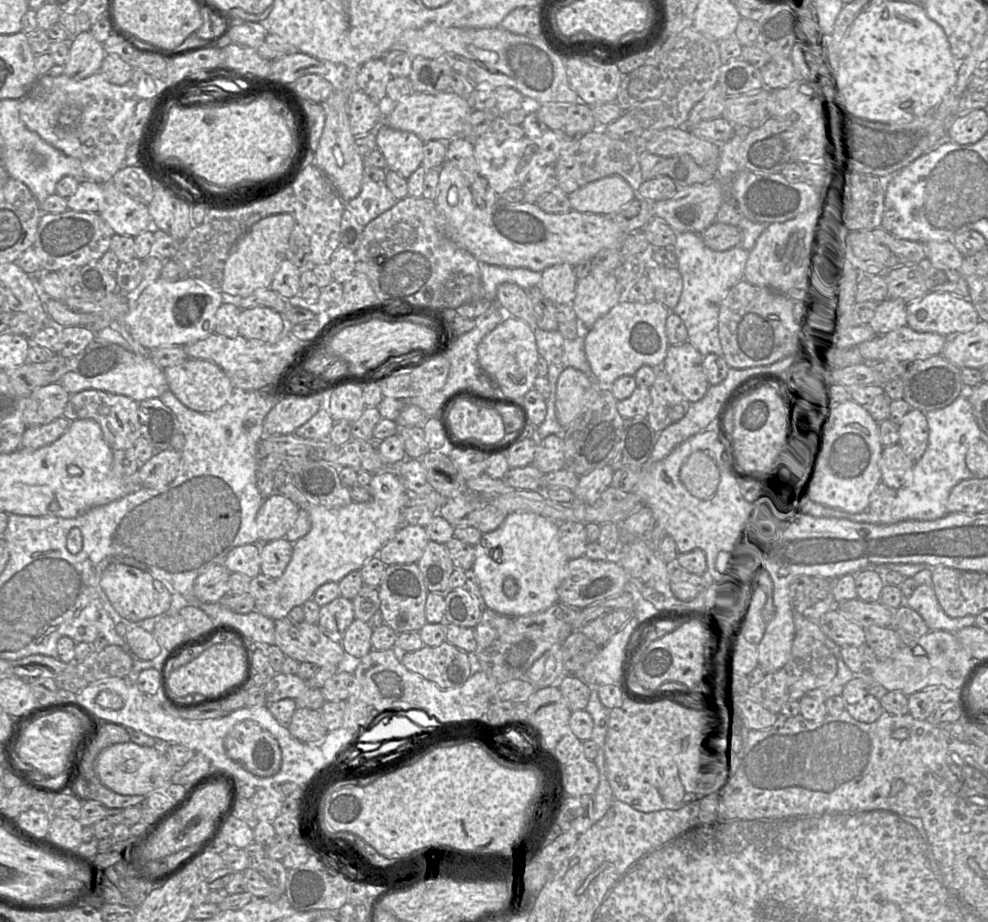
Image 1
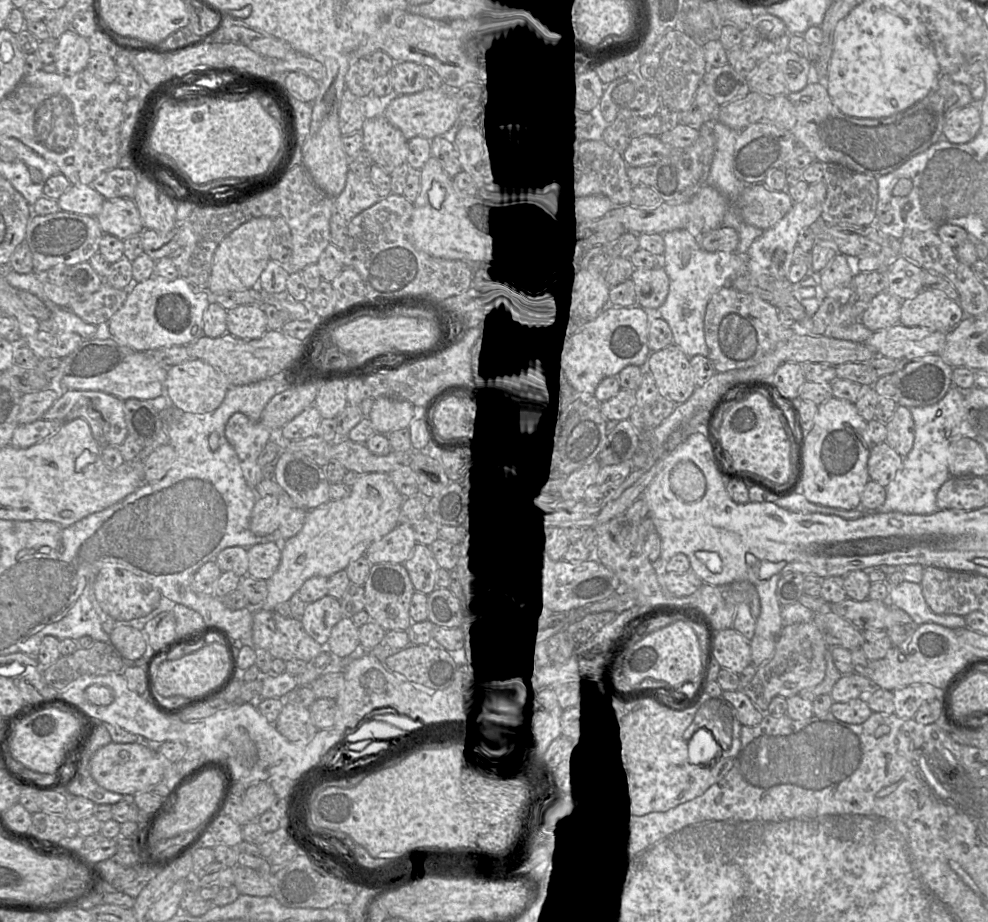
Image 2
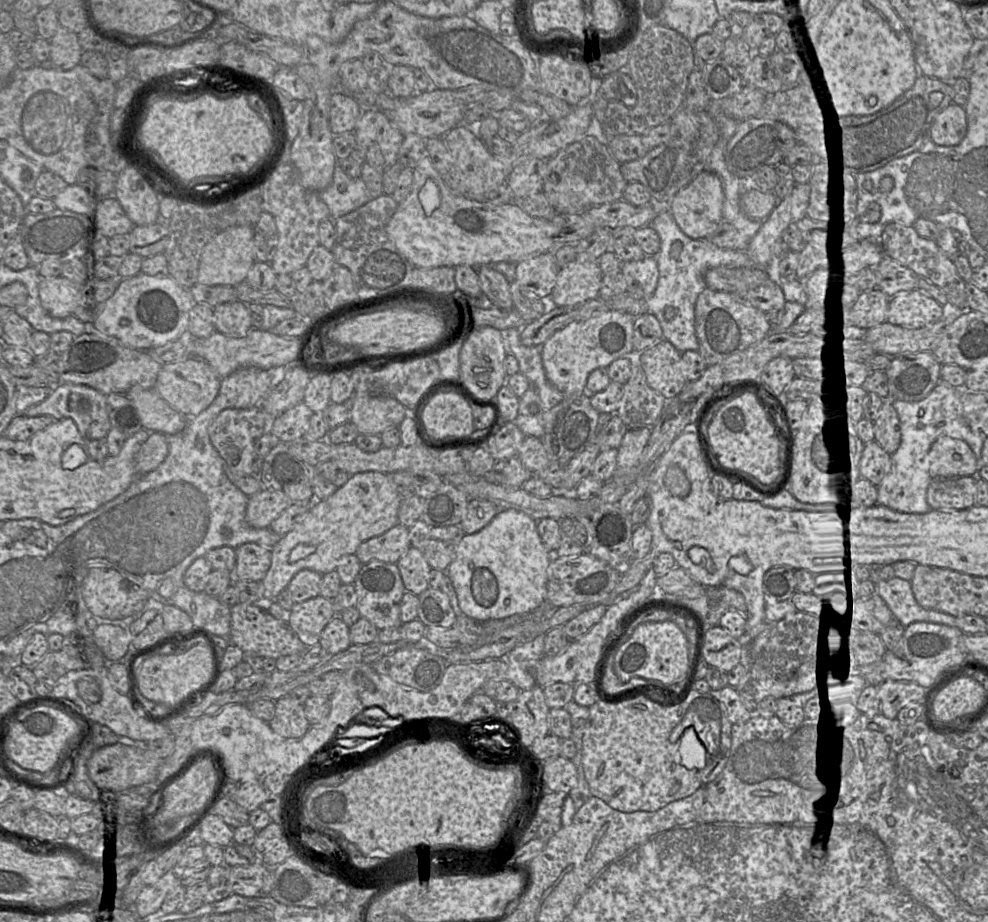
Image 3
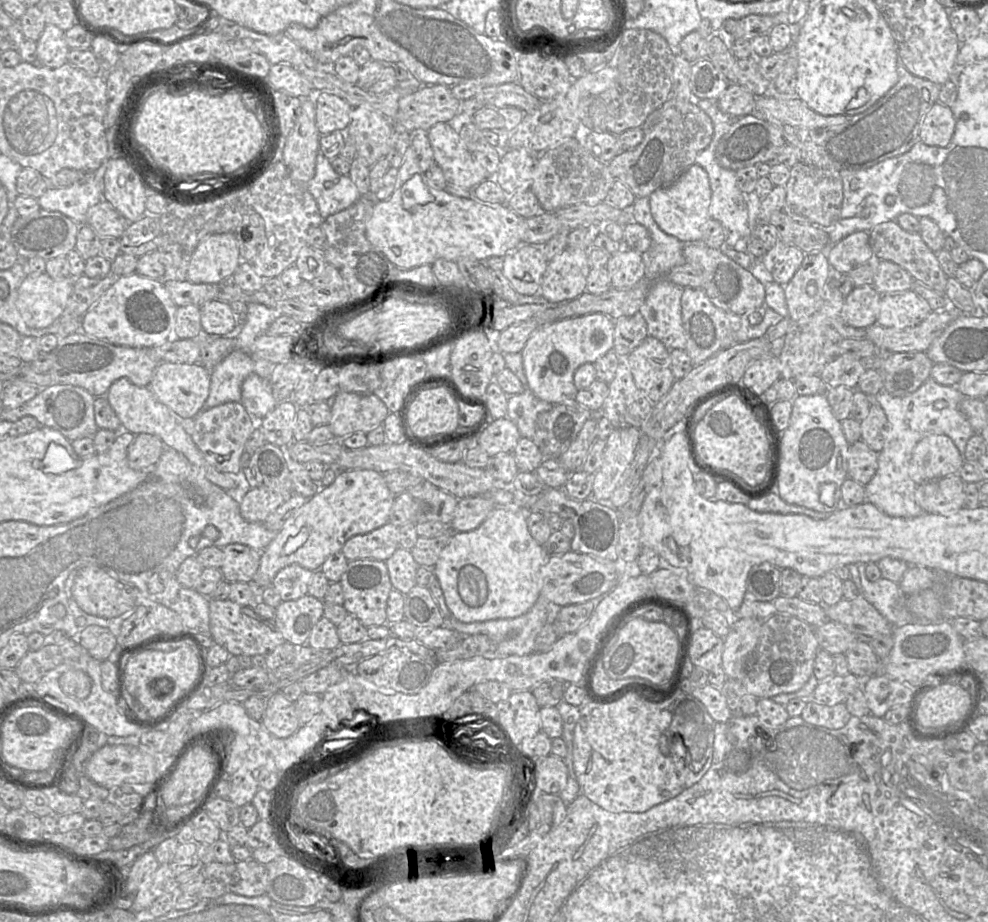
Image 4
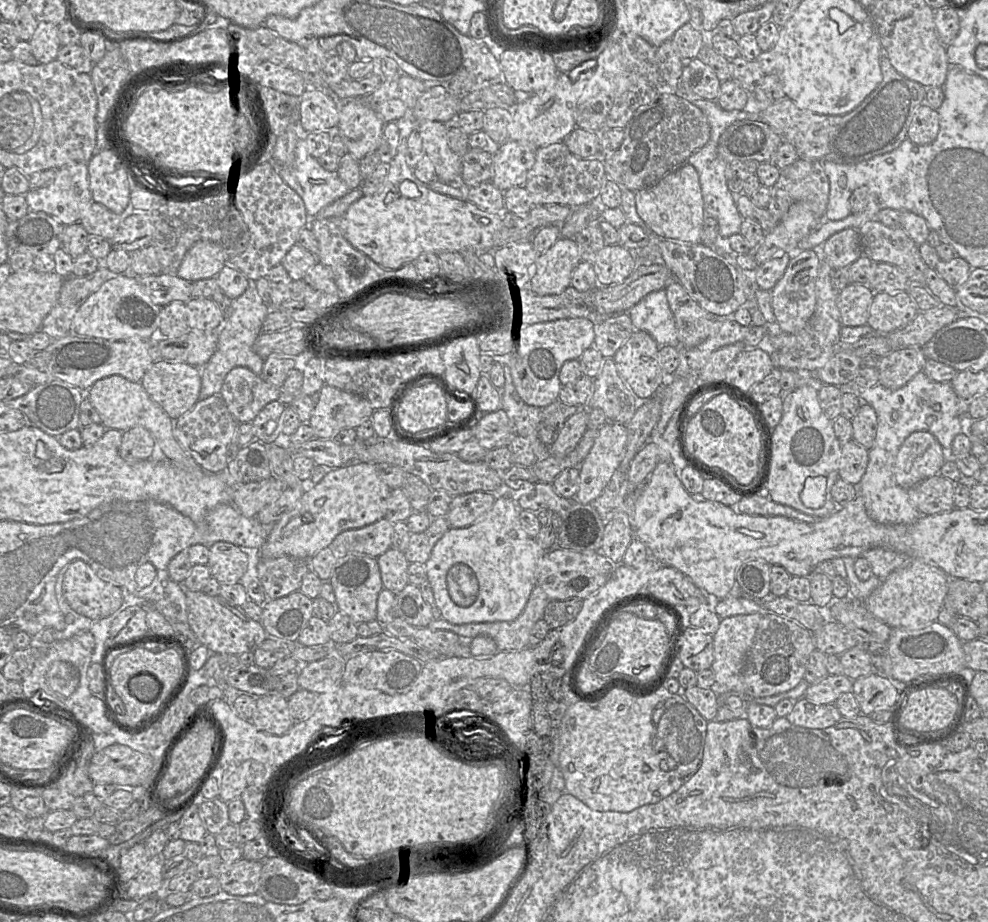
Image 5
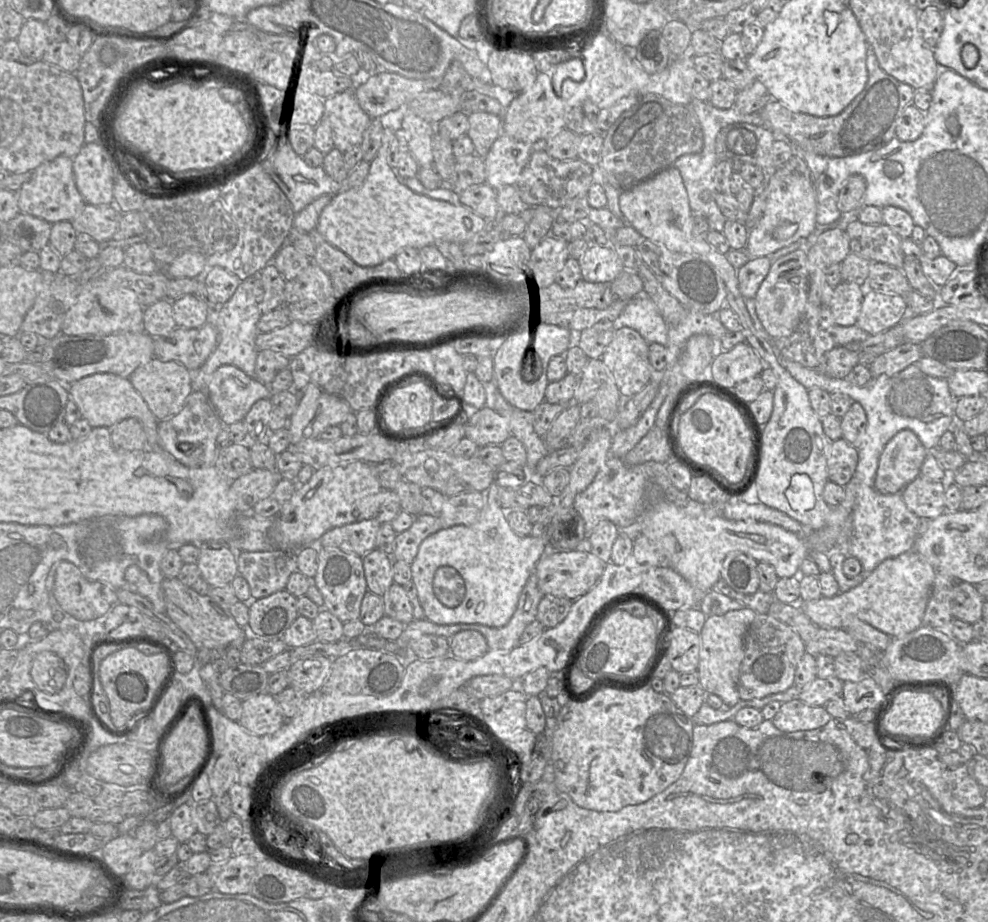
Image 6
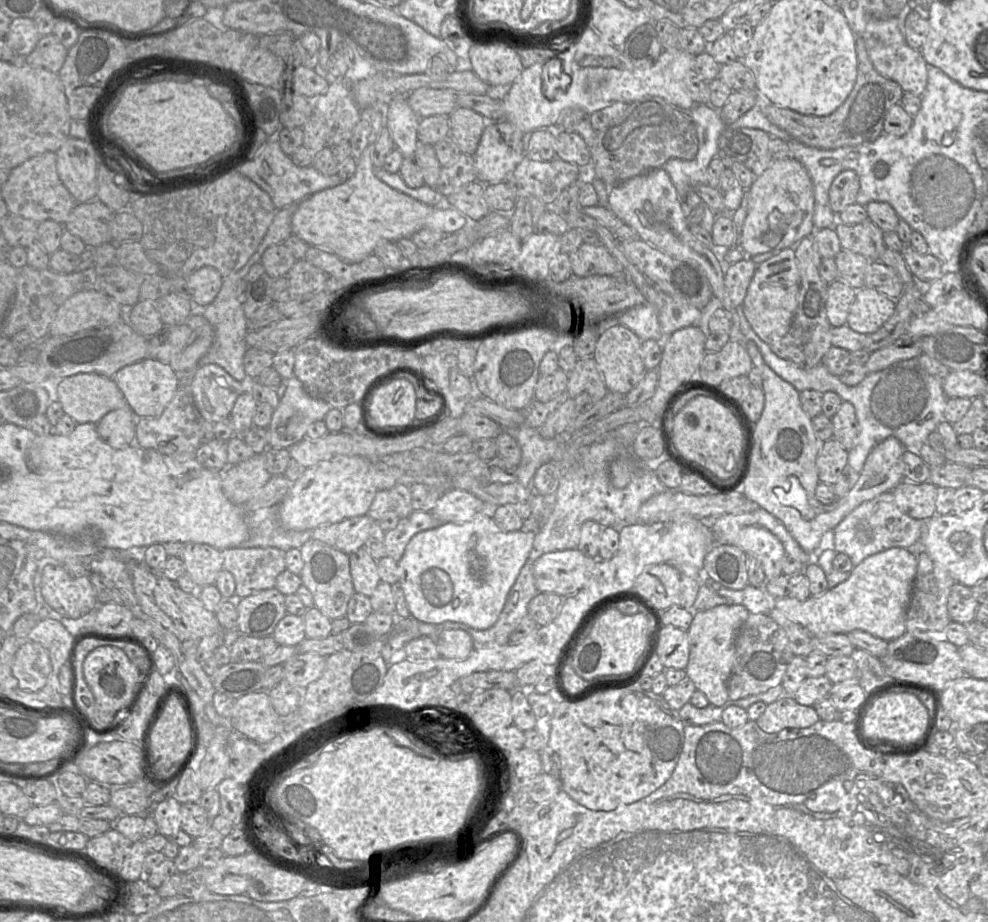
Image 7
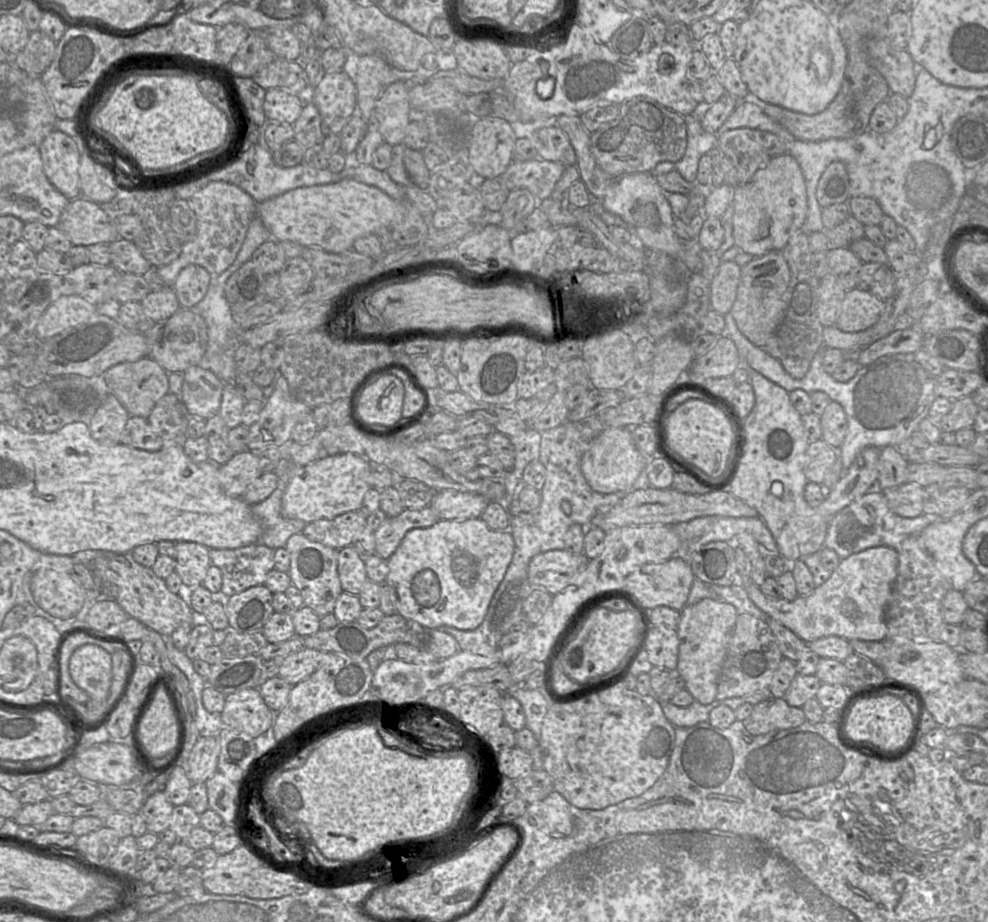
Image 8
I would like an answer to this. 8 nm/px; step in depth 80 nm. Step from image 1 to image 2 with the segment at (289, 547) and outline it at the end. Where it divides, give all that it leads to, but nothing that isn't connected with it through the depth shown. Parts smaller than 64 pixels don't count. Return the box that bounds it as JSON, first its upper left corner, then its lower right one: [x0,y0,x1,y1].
[247,543,282,581]

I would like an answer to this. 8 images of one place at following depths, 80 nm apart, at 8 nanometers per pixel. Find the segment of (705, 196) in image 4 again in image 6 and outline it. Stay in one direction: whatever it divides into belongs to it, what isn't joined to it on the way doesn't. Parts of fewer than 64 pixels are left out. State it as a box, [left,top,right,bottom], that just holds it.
[619,167,714,254]

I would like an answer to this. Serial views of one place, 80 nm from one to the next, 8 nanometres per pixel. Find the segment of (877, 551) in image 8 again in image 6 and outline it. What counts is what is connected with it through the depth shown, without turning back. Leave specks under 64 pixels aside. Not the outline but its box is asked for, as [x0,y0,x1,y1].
[799,550,936,638]

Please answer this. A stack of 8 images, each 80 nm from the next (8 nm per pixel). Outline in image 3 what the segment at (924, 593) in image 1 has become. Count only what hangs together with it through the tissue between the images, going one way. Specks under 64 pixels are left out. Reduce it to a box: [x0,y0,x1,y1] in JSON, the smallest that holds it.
[876,577,956,627]

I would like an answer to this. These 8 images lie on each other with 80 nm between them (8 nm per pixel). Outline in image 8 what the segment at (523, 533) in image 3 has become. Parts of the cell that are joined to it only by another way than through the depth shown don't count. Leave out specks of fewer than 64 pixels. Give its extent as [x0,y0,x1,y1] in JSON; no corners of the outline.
[384,518,514,630]

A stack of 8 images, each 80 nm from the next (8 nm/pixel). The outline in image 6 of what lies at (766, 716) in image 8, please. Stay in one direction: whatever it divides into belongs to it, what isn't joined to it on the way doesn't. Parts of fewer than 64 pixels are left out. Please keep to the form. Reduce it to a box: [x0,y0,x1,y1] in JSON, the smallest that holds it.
[772,699,832,731]

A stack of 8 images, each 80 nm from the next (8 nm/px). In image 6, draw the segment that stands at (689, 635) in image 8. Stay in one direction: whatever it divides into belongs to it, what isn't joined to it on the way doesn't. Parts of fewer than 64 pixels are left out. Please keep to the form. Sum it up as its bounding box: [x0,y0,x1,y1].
[696,607,757,706]

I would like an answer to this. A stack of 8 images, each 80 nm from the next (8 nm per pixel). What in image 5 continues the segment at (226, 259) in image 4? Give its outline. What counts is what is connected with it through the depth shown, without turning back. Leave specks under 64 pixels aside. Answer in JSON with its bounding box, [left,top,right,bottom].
[176,241,225,282]

